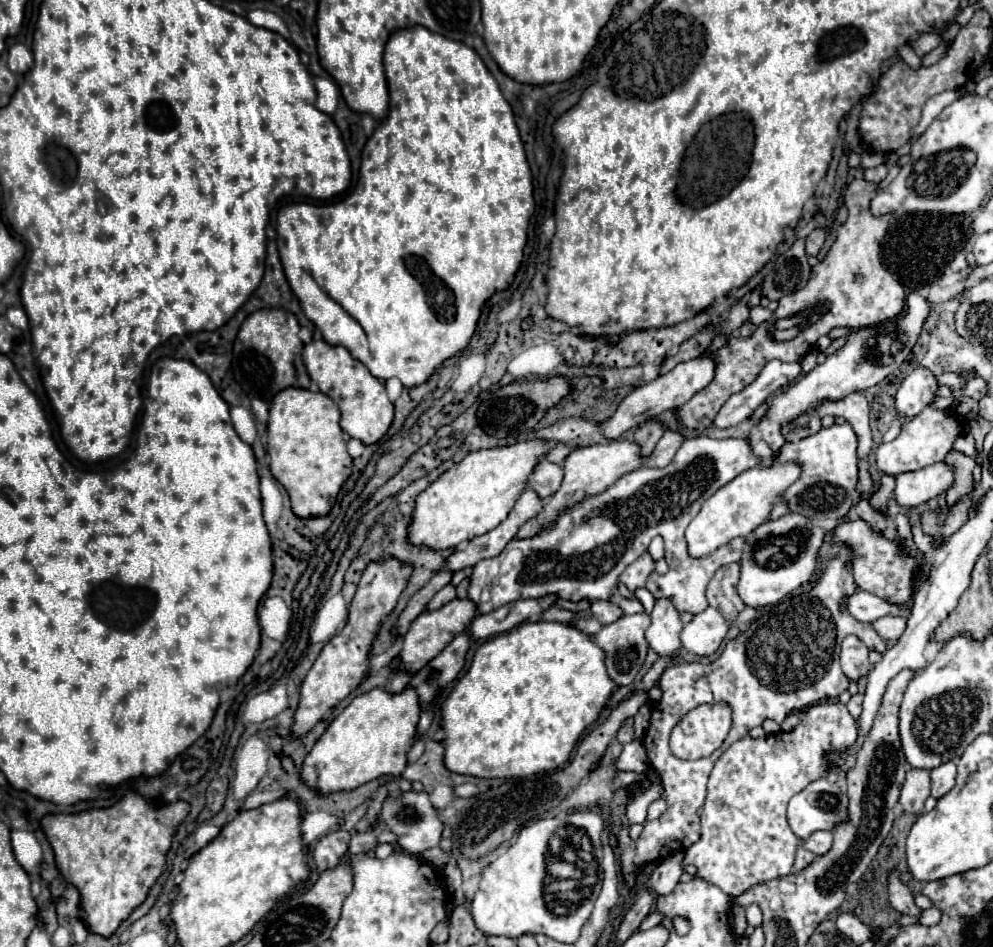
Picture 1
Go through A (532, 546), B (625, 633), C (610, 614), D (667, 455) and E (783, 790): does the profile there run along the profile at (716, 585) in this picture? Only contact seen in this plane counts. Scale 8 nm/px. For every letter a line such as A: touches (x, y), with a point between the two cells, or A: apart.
A: touches (712, 577)
B: apart
C: apart
D: apart
E: apart

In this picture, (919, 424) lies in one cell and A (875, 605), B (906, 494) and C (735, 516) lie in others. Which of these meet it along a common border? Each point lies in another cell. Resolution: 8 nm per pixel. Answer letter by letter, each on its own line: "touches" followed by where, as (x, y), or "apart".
A: apart
B: touches (920, 468)
C: apart

